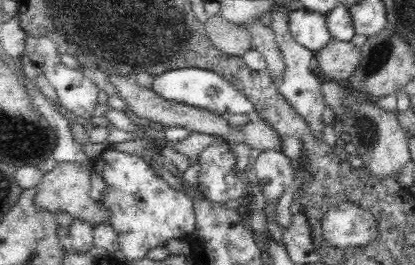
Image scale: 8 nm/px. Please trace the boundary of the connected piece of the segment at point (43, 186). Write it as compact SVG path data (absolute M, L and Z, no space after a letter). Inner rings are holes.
M57 163L56 167L47 172L34 188L33 203L36 209L48 211L54 215L59 212L67 213L69 217L83 221L95 229L101 225L111 224L111 212L107 206L100 201L91 198L89 194L90 177L88 169L84 165L73 165L72 163Z

